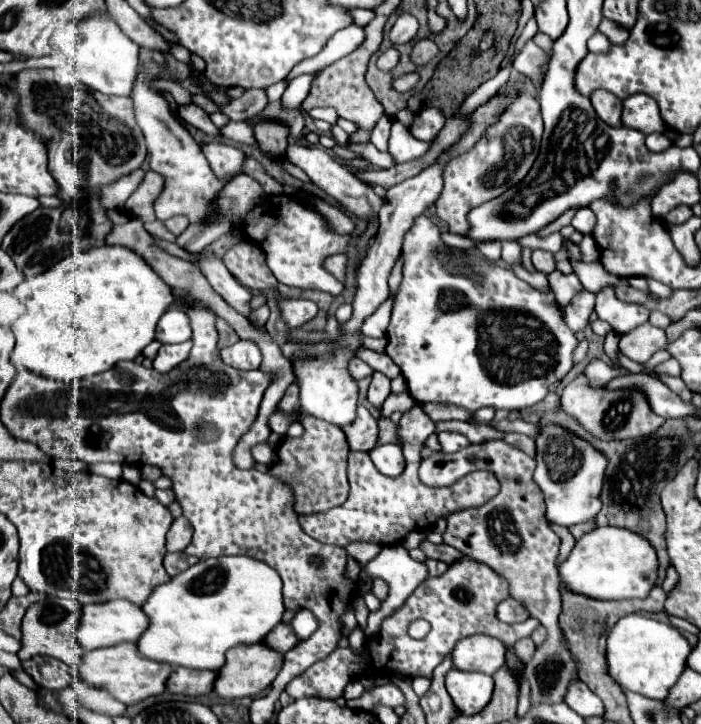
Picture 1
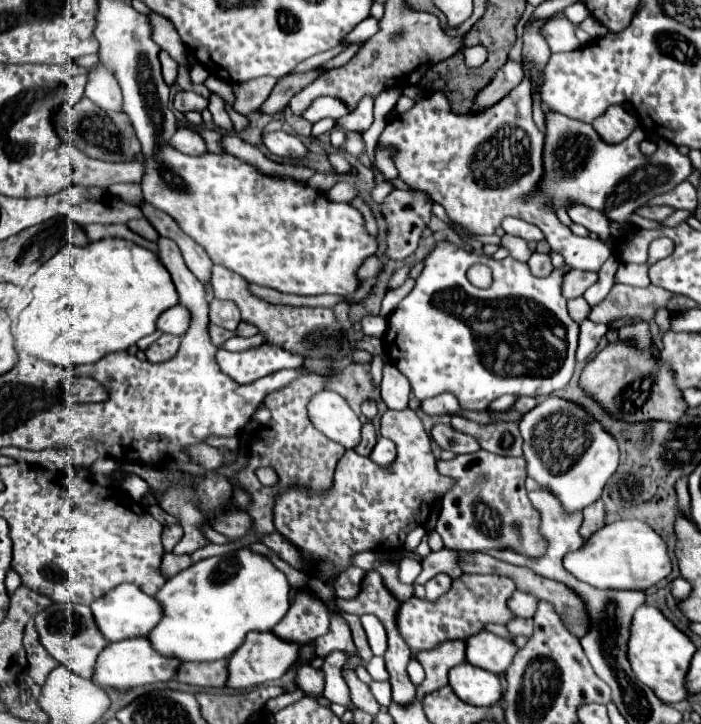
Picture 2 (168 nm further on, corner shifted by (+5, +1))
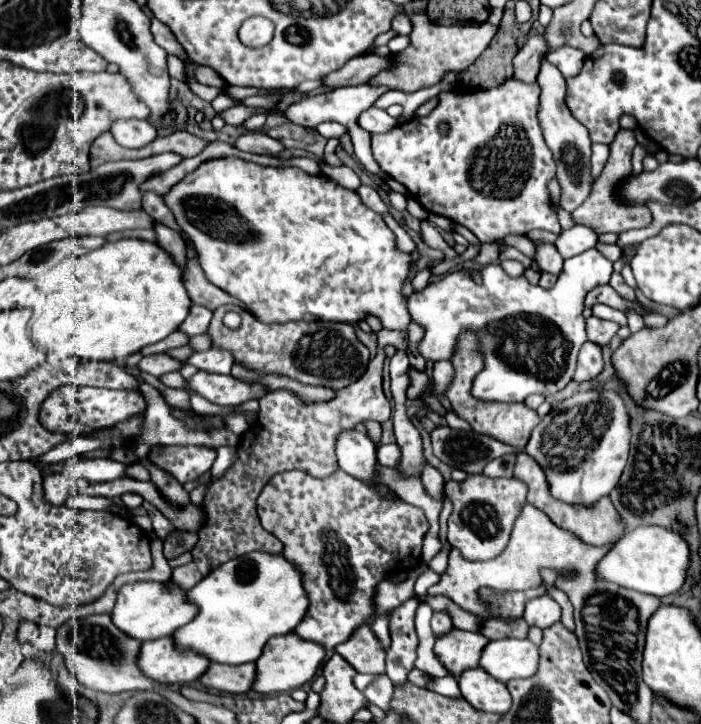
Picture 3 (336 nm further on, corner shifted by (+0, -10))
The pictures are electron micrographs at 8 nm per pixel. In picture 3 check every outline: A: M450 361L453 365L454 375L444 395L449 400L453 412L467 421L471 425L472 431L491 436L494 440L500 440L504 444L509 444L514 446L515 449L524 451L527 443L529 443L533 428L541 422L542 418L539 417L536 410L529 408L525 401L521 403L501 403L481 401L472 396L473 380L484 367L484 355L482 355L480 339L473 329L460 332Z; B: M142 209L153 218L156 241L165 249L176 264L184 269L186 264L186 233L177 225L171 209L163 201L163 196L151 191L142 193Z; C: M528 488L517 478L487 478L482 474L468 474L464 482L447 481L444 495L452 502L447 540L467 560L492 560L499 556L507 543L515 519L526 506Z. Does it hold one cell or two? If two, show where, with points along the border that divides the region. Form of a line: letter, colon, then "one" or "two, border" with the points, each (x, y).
A: one
B: two, border (154, 222), (157, 221), (171, 227), (184, 240)
C: one

